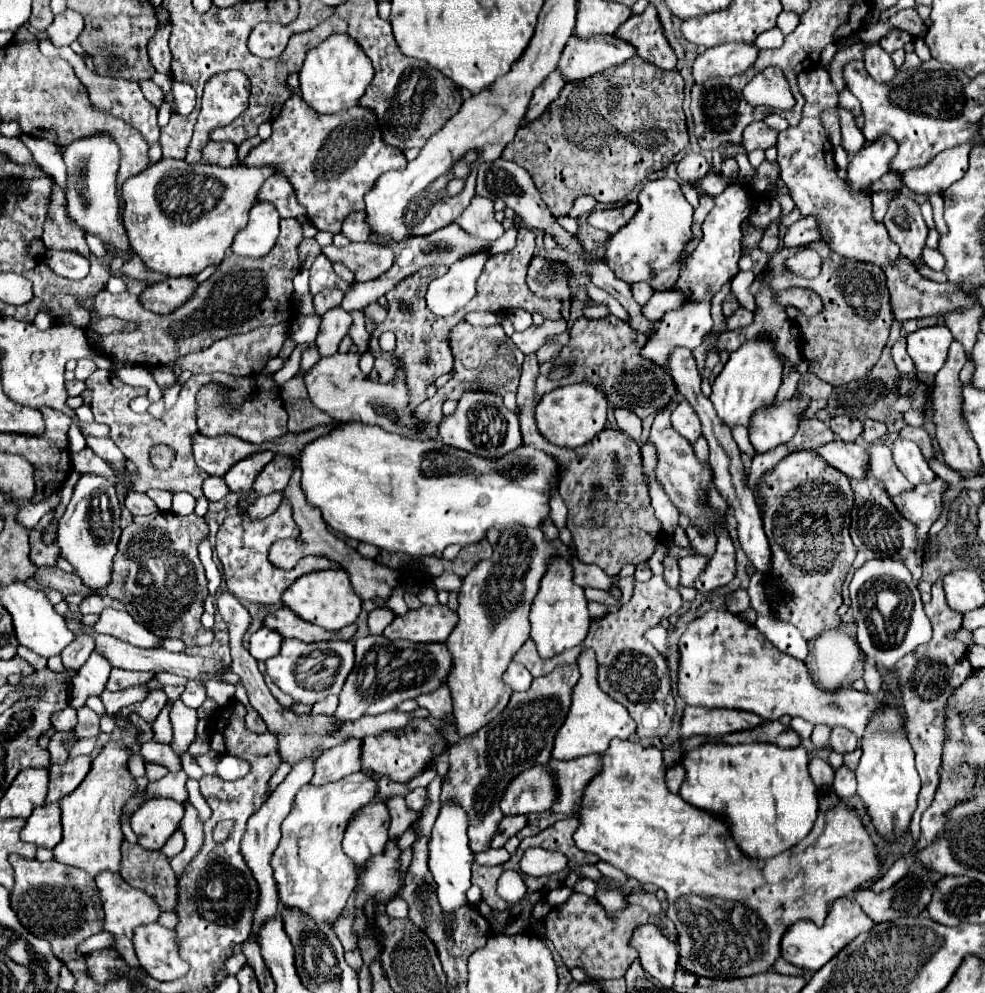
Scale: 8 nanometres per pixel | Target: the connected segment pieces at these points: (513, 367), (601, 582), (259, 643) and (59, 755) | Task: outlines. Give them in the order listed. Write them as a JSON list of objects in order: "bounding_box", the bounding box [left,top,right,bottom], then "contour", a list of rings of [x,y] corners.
[{"bounding_box":[414,322,524,438],"contour":[[[468,322],[458,324],[450,332],[450,346],[454,352],[454,374],[452,378],[428,400],[424,400],[420,406],[414,410],[414,418],[421,421],[421,427],[429,437],[435,438],[436,427],[441,422],[442,402],[444,400],[458,400],[462,390],[490,390],[500,396],[506,392],[516,392],[518,390],[518,380],[520,380],[520,370],[522,370],[522,360],[524,354],[514,346],[514,342],[504,334],[502,326],[490,326],[490,328],[480,328],[470,326]]]},{"bounding_box":[572,558,610,590],"contour":[[[578,558],[572,560],[572,568],[574,568],[574,582],[582,588],[600,588],[600,590],[608,590],[610,586],[610,578],[608,574],[604,574],[598,566],[594,564],[584,564]]]},{"bounding_box":[248,628,284,660],"contour":[[[260,628],[258,632],[252,634],[248,650],[256,660],[268,660],[280,652],[282,640],[284,638],[278,636],[276,632],[270,632],[270,628]]]},{"bounding_box":[48,732,70,760],"contour":[[[62,732],[62,734],[54,734],[52,738],[50,738],[50,744],[48,744],[48,752],[50,752],[50,758],[52,760],[66,760],[68,758],[68,752],[62,748],[62,744],[60,744],[60,740],[62,738],[66,738],[70,732]]]}]

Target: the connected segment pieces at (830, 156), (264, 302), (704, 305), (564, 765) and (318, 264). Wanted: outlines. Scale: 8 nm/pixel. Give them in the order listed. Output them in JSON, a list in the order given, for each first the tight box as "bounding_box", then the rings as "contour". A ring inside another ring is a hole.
[{"bounding_box":[778,68,900,266],"contour":[[[812,68],[810,72],[800,72],[798,88],[804,96],[806,104],[802,108],[802,118],[798,126],[790,126],[778,134],[778,164],[780,164],[780,178],[790,188],[790,196],[802,216],[816,216],[822,240],[830,244],[834,252],[850,260],[872,262],[878,266],[886,266],[888,262],[896,260],[900,250],[890,240],[884,224],[876,224],[872,220],[872,206],[870,196],[864,192],[852,192],[842,178],[836,174],[834,164],[834,148],[826,136],[822,114],[838,106],[838,94],[834,84],[822,68]]]},{"bounding_box":[94,218,302,364],"contour":[[[294,218],[282,220],[280,236],[266,256],[226,256],[220,268],[206,282],[200,284],[196,294],[168,316],[158,316],[142,308],[138,296],[130,292],[98,292],[94,306],[100,314],[114,314],[124,320],[140,322],[138,330],[132,334],[100,336],[100,346],[104,354],[110,358],[114,356],[116,360],[134,360],[138,364],[168,364],[168,360],[176,360],[178,356],[186,356],[190,352],[198,352],[200,348],[208,348],[220,338],[250,332],[260,324],[288,322],[294,312],[294,308],[288,302],[288,296],[292,292],[292,278],[300,272],[298,246],[302,240],[302,224]]]},{"bounding_box":[642,292,712,364],"contour":[[[706,292],[706,300],[688,302],[678,310],[670,310],[658,322],[656,334],[642,348],[642,356],[658,364],[666,364],[666,358],[674,346],[696,348],[712,328],[712,292]]]},{"bounding_box":[548,754,602,816],"contour":[[[590,754],[568,762],[550,760],[548,766],[556,774],[556,786],[560,792],[558,802],[552,806],[552,812],[574,816],[582,804],[582,792],[602,770],[602,754]]]},{"bounding_box":[310,254,350,296],"contour":[[[324,254],[316,256],[316,260],[310,266],[310,296],[316,296],[322,288],[334,288],[334,286],[340,290],[350,288],[348,282],[344,282],[340,276],[336,276],[330,260]]]}]

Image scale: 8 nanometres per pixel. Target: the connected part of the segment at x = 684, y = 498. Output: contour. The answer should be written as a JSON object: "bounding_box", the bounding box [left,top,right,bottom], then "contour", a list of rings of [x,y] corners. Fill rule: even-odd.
{"bounding_box":[650,410,722,536],"contour":[[[662,410],[656,414],[656,420],[650,430],[650,442],[656,446],[656,456],[658,456],[656,482],[662,486],[670,502],[680,510],[680,514],[686,514],[690,524],[702,536],[708,530],[716,530],[718,526],[722,526],[722,516],[710,506],[710,498],[708,498],[708,490],[714,478],[710,472],[710,464],[700,462],[694,454],[694,446],[688,440],[682,440],[678,432],[674,432],[672,422],[670,422],[670,410]],[[702,492],[704,492],[704,498],[698,498],[702,496]]]}

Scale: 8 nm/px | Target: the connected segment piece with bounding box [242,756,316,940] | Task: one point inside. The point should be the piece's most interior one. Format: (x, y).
(262, 834)

